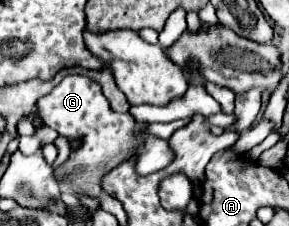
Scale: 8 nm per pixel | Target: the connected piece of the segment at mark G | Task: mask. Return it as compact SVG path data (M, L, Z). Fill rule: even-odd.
M83 75L65 77L47 97L37 101L37 113L43 125L55 129L71 141L79 141L79 149L73 149L69 159L61 167L53 169L57 181L69 185L75 195L93 199L101 197L103 177L123 161L135 159L135 171L139 175L151 175L171 165L175 157L169 143L147 133L145 123L135 121L129 111L115 113L101 93L101 87Z

